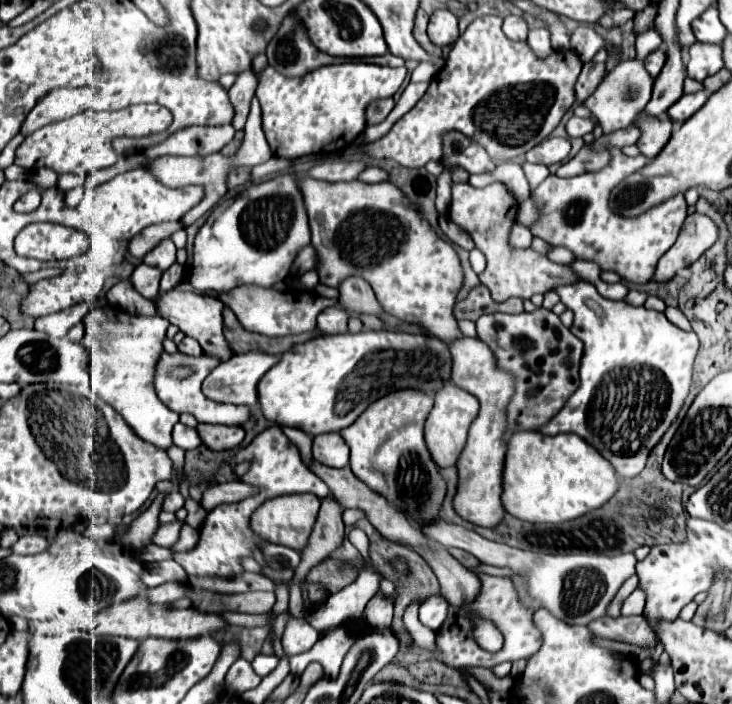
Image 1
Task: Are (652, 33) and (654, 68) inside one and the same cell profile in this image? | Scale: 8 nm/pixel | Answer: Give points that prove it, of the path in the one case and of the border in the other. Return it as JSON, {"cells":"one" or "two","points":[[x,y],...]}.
{"cells":"two","points":[[644,59],[647,56],[649,56],[649,54],[652,54],[655,50],[658,50],[660,47],[663,47]]}

